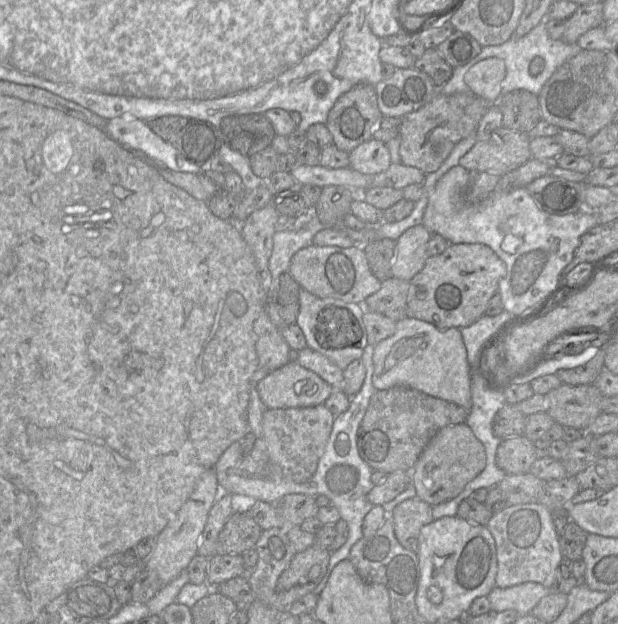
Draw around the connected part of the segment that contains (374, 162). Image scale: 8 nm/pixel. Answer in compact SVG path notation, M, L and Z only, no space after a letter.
M370 139L349 152L349 167L365 175L377 175L392 164L385 143Z

